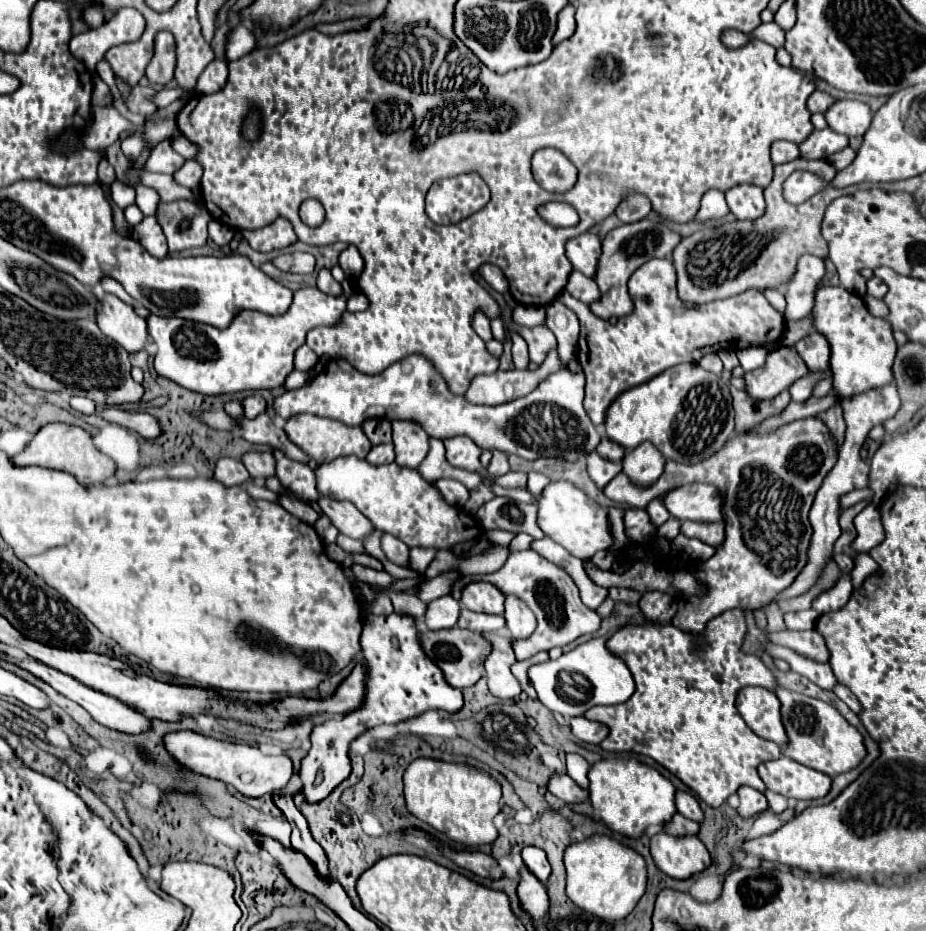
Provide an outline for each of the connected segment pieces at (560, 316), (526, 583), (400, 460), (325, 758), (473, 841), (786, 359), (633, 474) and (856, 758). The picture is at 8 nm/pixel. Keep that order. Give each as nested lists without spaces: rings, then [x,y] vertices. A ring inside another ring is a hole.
[[[555,300],[547,304],[547,328],[557,336],[557,354],[561,360],[561,366],[567,368],[567,364],[575,358],[577,352],[577,336],[579,336],[579,320],[573,310],[569,310],[561,300]]]
[[[533,550],[509,554],[503,568],[499,568],[497,572],[491,572],[491,574],[485,574],[485,576],[475,576],[475,574],[461,576],[453,584],[451,596],[455,600],[459,600],[461,598],[461,588],[467,586],[469,582],[477,582],[477,580],[483,580],[483,582],[487,580],[489,584],[493,584],[503,594],[519,596],[533,610],[533,614],[537,616],[535,632],[527,640],[513,640],[513,650],[515,650],[517,660],[531,658],[533,654],[537,654],[541,650],[551,650],[555,646],[565,646],[565,644],[577,640],[583,634],[593,634],[595,630],[599,630],[601,618],[597,616],[595,610],[587,608],[581,602],[579,590],[577,590],[575,582],[571,580],[571,576],[565,570],[561,570],[559,566],[555,566],[549,560],[545,560],[543,556],[539,556],[537,552],[533,552]]]
[[[395,420],[393,422],[393,444],[397,454],[397,464],[401,468],[419,468],[429,452],[429,436],[419,428],[419,424]]]
[[[389,614],[377,620],[365,620],[361,634],[363,662],[367,666],[367,694],[365,702],[359,710],[349,712],[341,720],[327,720],[321,726],[315,726],[311,732],[311,750],[303,758],[301,764],[301,782],[303,796],[307,802],[319,802],[331,794],[351,772],[349,764],[349,742],[355,740],[369,728],[379,724],[399,724],[407,718],[419,716],[427,710],[445,710],[459,712],[463,706],[463,694],[457,688],[451,688],[441,670],[427,664],[419,668],[419,652],[423,652],[419,644],[419,630],[415,626],[415,618],[407,614]],[[411,668],[417,668],[417,674],[411,676]]]
[[[419,758],[411,762],[403,782],[407,810],[421,822],[445,834],[449,840],[463,846],[483,846],[497,838],[493,818],[499,812],[501,786],[487,772],[469,768],[465,764]]]
[[[771,348],[765,366],[745,374],[747,394],[757,400],[773,398],[807,374],[809,368],[803,364],[803,358],[795,352],[795,348]]]
[[[643,442],[637,448],[625,452],[623,472],[635,484],[641,486],[653,484],[663,474],[663,468],[665,468],[665,458],[651,442]]]
[[[785,688],[777,690],[777,698],[781,700],[783,726],[789,736],[789,744],[785,746],[785,754],[789,758],[831,778],[855,768],[863,760],[867,750],[861,734],[831,704]]]

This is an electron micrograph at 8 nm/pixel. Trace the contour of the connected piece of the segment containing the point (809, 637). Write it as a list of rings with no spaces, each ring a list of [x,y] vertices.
[[[815,628],[805,630],[805,632],[785,630],[785,632],[777,632],[777,634],[769,634],[769,640],[773,644],[787,646],[787,648],[791,648],[807,658],[817,660],[817,662],[829,660],[829,652],[827,652],[827,646],[823,644],[823,636],[819,636],[819,632]]]

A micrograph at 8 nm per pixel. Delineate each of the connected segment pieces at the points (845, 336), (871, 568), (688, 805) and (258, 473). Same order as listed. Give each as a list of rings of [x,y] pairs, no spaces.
[[[823,286],[815,294],[813,316],[815,330],[831,344],[833,390],[839,398],[851,398],[869,388],[881,388],[893,382],[891,366],[897,352],[893,330],[883,318],[869,314],[861,296],[855,296],[841,286]]]
[[[861,552],[855,558],[855,568],[853,568],[853,574],[851,574],[853,588],[861,588],[863,586],[863,580],[867,580],[867,576],[875,574],[877,570],[879,570],[879,564],[875,566],[875,562],[869,558],[869,554],[867,552]]]
[[[677,792],[675,794],[675,804],[677,804],[677,810],[679,810],[679,814],[683,814],[685,818],[689,818],[689,820],[695,820],[695,822],[703,822],[703,810],[701,810],[701,806],[699,806],[699,802],[691,796],[691,794],[687,794],[687,792]]]
[[[247,452],[241,462],[249,470],[251,478],[275,476],[275,458],[271,452]]]

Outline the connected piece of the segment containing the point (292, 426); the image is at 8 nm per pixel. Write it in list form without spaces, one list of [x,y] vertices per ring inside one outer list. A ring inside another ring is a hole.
[[[297,414],[297,416],[289,418],[287,424],[285,424],[285,432],[287,432],[289,440],[293,444],[297,444],[317,464],[335,460],[339,456],[349,456],[349,454],[355,454],[357,458],[365,458],[367,452],[371,450],[371,442],[367,440],[367,436],[363,434],[361,428],[351,428],[351,426],[345,426],[339,420],[317,418],[313,414]]]

